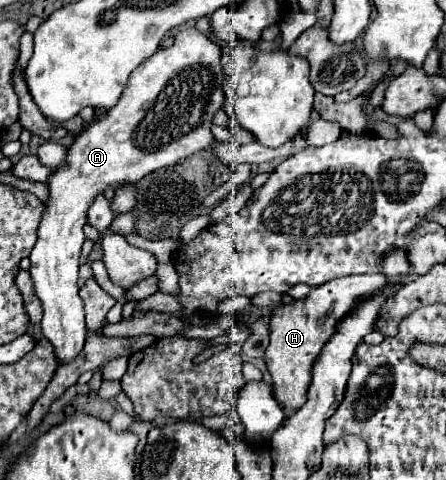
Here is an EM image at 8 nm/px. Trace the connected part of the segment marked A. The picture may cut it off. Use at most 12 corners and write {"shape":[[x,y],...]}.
{"shape":[[197,28],[133,70],[51,174],[29,256],[59,360],[87,336],[85,216],[215,142],[221,48]]}

